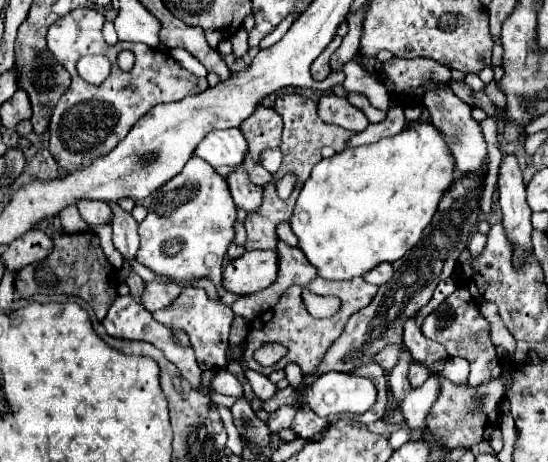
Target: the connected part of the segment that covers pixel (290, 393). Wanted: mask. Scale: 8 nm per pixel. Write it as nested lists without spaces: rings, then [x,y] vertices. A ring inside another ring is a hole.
[[[292,386],[278,390],[270,400],[264,402],[264,410],[266,412],[274,412],[276,408],[280,408],[282,404],[296,404],[300,400],[300,390],[292,390]]]

